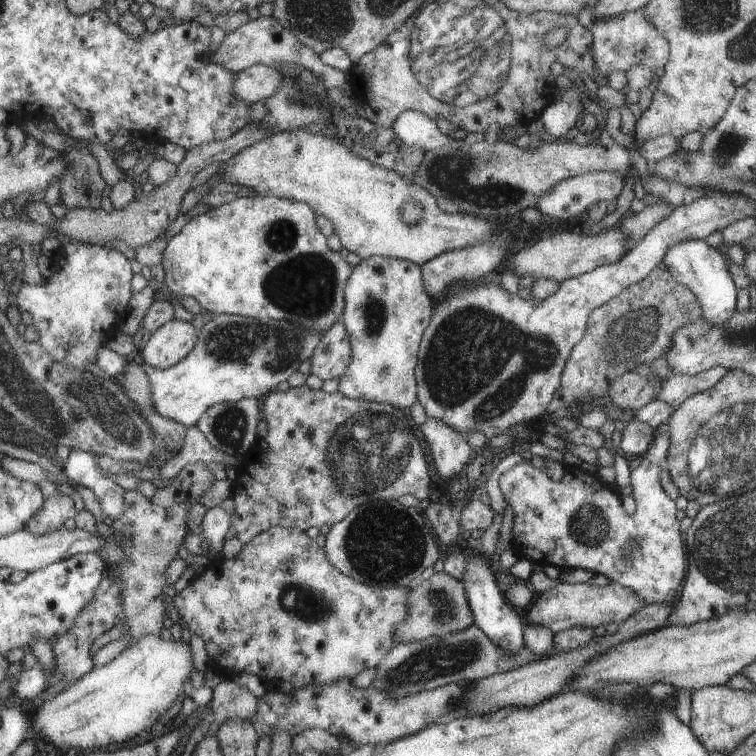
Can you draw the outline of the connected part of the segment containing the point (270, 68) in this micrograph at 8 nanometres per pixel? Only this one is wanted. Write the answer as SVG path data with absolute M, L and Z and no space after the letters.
M251 65L234 75L233 98L248 106L269 98L282 81L282 72L275 65Z

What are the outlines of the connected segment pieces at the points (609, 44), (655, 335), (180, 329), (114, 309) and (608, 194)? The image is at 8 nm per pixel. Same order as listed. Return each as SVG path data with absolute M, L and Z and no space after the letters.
M639 12L618 14L606 19L592 21L591 26L592 47L591 54L594 58L594 67L606 77L612 70L626 70L633 65L645 65L651 70L663 66L668 60L668 42L661 33Z
M653 268L643 280L629 285L616 297L593 309L587 320L587 330L572 348L560 374L560 384L548 404L550 415L576 405L579 401L605 396L615 378L636 366L661 357L672 342L672 334L702 316L700 301L668 273Z
M180 319L168 320L154 330L140 350L143 366L166 369L187 356L194 348L198 330L192 323Z
M77 240L64 242L62 247L65 249L63 266L51 272L45 285L28 285L22 282L15 295L15 306L20 312L31 315L32 325L39 335L36 342L52 359L66 367L83 371L87 363L95 362L97 346L103 344L107 336L111 336L109 330L125 314L125 306L131 296L130 280L133 273L129 268L129 260L108 245L88 245Z
M607 171L577 175L557 183L551 191L537 200L536 206L533 208L536 208L541 214L553 218L553 220L576 221L581 212L587 210L588 206L594 202L603 201L612 205L619 192L621 192L625 180L625 175Z

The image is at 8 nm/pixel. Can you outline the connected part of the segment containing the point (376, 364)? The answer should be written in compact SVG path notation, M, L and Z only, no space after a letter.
M377 255L361 259L345 281L343 293L344 310L340 320L349 334L352 362L339 377L338 391L350 399L391 403L407 411L417 397L416 361L420 340L431 320L434 302L424 291L420 265L405 259Z

